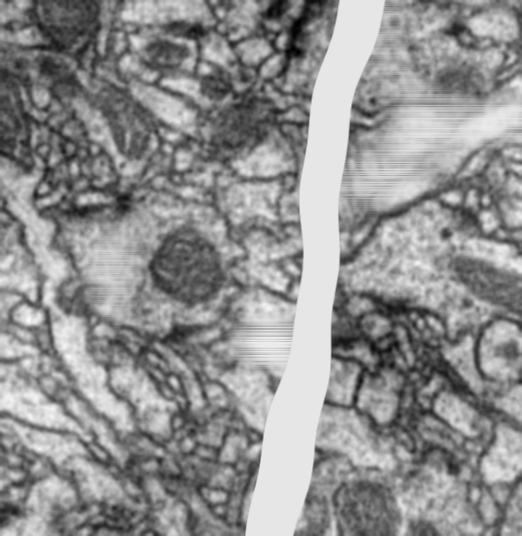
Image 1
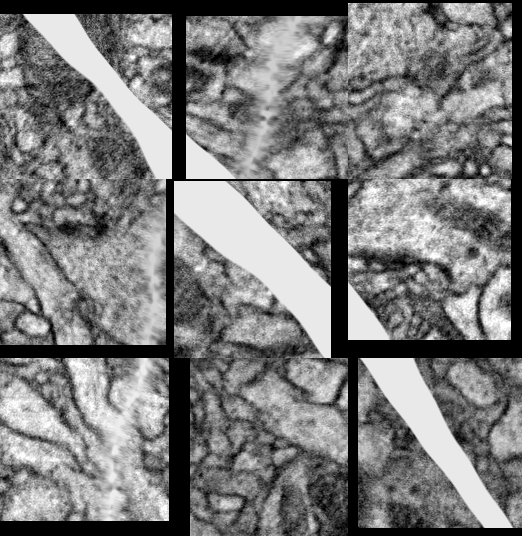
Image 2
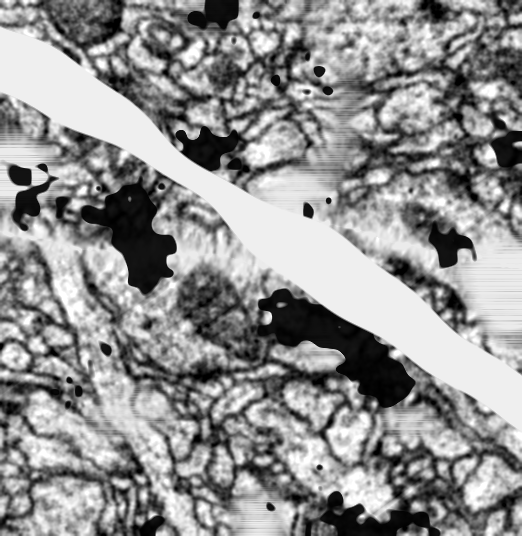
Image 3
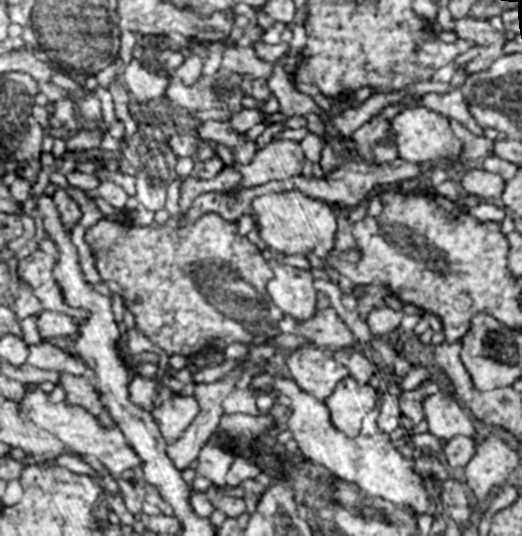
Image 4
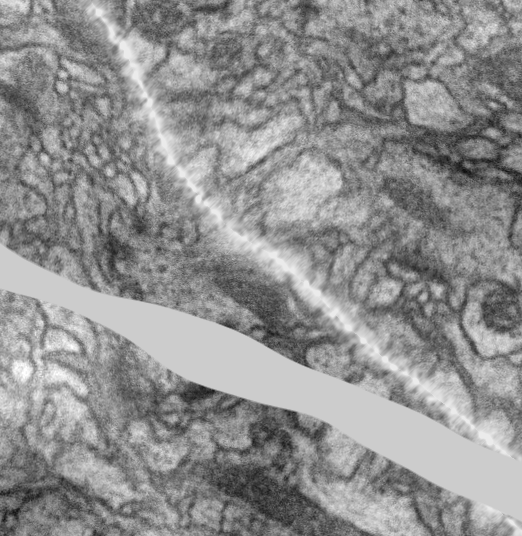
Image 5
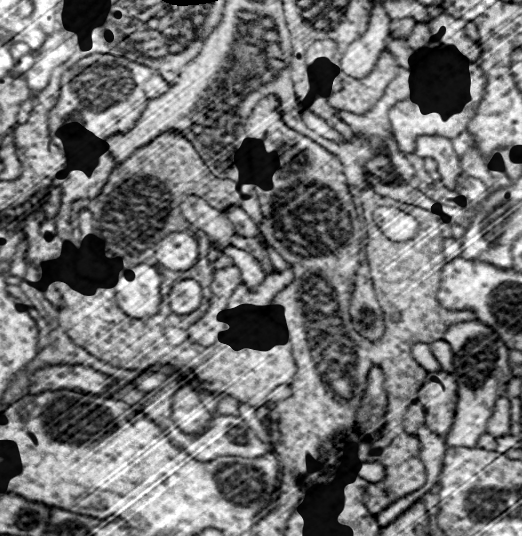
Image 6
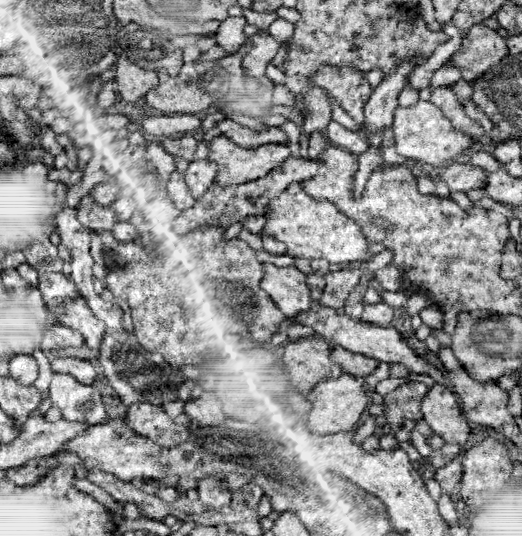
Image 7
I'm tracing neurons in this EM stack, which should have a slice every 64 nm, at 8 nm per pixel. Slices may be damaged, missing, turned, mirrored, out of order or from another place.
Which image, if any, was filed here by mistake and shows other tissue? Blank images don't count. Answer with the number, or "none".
6

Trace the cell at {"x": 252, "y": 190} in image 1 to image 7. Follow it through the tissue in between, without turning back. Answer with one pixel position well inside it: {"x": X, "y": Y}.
{"x": 311, "y": 228}

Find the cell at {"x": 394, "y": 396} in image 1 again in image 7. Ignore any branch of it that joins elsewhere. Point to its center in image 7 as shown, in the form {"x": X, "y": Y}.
{"x": 337, "y": 404}

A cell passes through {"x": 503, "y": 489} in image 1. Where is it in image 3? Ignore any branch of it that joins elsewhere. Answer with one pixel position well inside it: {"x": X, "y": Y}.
{"x": 495, "y": 523}

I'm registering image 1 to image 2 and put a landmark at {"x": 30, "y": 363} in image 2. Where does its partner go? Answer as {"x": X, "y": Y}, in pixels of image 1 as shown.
{"x": 23, "y": 358}

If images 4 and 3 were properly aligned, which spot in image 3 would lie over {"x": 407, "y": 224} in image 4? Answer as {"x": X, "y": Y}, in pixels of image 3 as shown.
{"x": 412, "y": 195}

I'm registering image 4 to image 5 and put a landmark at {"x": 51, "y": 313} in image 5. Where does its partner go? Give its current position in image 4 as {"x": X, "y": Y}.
{"x": 46, "y": 297}

